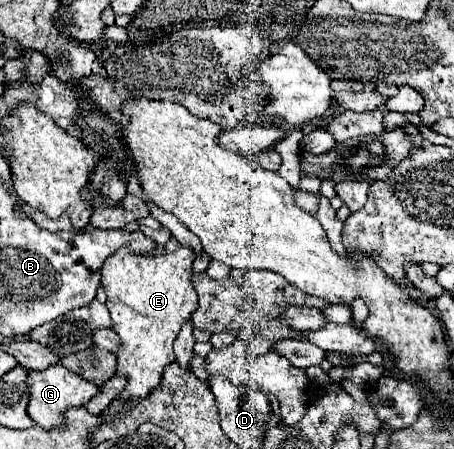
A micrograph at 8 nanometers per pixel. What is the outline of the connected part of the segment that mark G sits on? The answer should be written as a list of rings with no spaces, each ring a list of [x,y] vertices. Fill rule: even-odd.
[[[60,363],[50,365],[44,371],[30,371],[28,379],[28,389],[30,389],[30,401],[28,401],[28,415],[32,421],[42,425],[44,429],[52,427],[64,427],[64,411],[70,407],[82,407],[86,405],[92,397],[98,395],[98,387],[86,379],[82,379],[78,373],[68,371]]]

